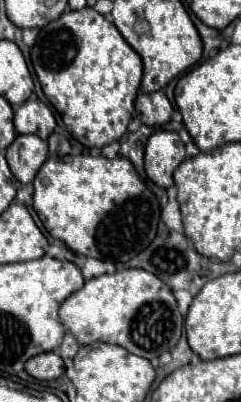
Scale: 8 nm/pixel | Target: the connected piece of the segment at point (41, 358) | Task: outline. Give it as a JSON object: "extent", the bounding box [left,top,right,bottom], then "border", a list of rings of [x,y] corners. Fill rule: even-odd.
{"extent":[25,351,65,381],"border":[[[49,351],[49,353],[39,353],[35,357],[31,357],[27,363],[25,363],[25,371],[39,379],[39,381],[51,381],[51,379],[57,379],[63,375],[63,369],[65,369],[65,363],[63,359],[55,353],[55,351]]]}

